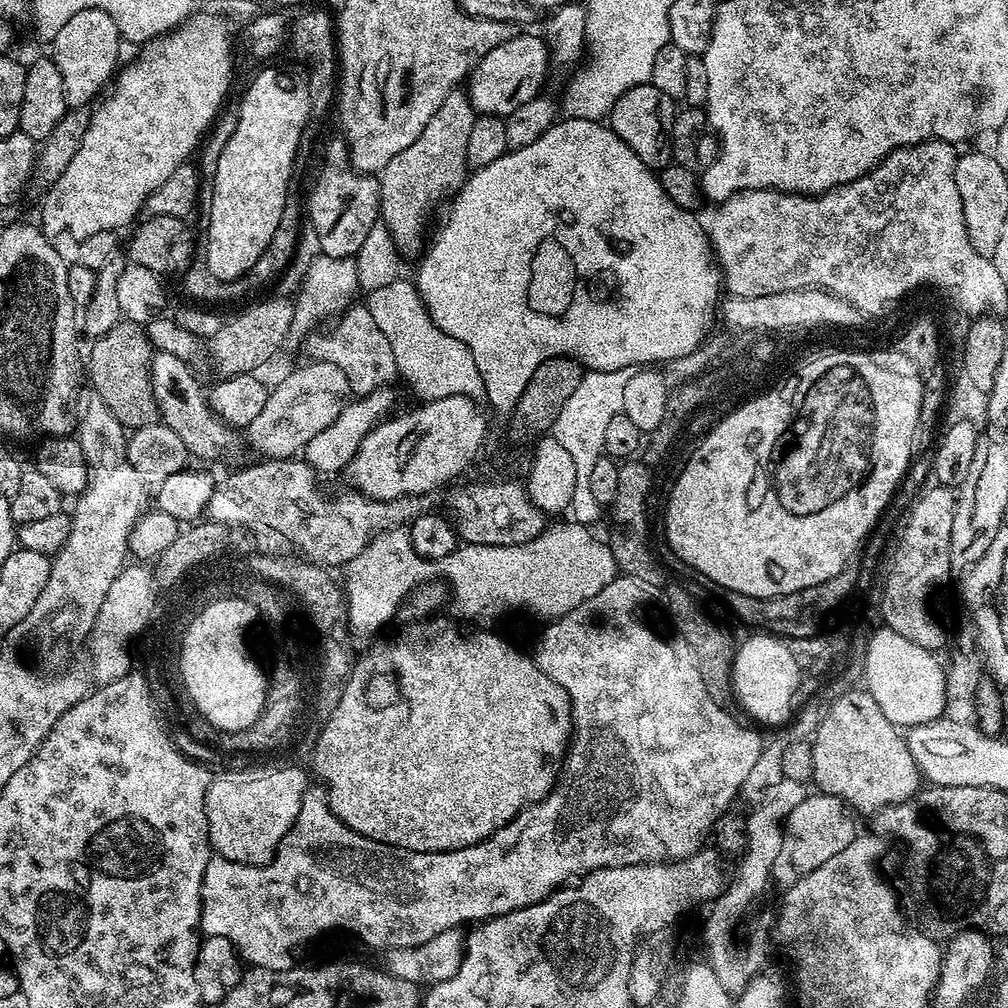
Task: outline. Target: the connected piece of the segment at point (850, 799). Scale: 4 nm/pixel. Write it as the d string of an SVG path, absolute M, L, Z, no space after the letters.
M866 690L859 691L844 692L828 709L823 709L822 719L810 740L813 758L811 779L823 795L837 796L853 813L875 814L886 806L900 804L916 795L921 791L922 777L908 750L907 739L882 714L882 710L878 710L872 695Z

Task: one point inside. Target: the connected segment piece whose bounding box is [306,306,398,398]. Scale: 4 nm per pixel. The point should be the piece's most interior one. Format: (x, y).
(355, 345)

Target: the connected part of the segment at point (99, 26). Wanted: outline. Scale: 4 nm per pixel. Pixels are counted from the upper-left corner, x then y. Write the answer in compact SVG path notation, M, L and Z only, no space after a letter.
M78 10L78 14L74 14L74 18L70 18L70 22L62 26L62 30L58 30L50 48L62 74L62 90L69 109L87 109L97 99L100 87L102 90L109 83L111 74L113 77L117 71L116 59L120 56L120 44L122 45L122 37L114 18L110 18L110 14L102 10Z

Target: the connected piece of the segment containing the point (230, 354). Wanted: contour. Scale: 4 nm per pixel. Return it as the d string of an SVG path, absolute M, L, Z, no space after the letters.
M264 300L261 304L256 304L253 308L248 308L245 311L237 311L238 318L228 327L219 332L219 336L215 336L215 358L219 360L221 377L237 376L243 372L255 373L256 368L260 368L284 342L284 338L292 332L292 309L293 301L288 300Z

